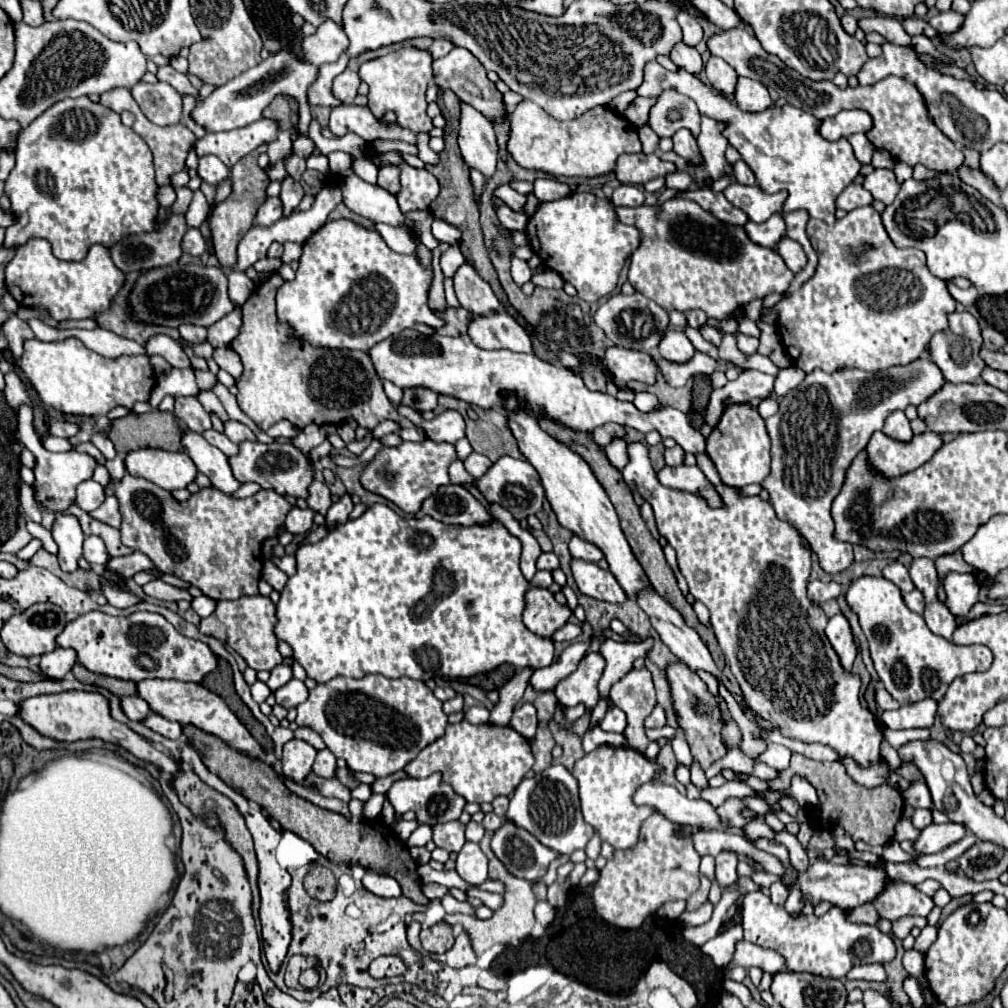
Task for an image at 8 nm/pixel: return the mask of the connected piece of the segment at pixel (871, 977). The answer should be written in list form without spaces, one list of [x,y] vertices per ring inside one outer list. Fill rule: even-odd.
[[[865,964],[853,967],[847,973],[847,979],[865,979],[865,981],[885,982],[887,974],[882,964]]]

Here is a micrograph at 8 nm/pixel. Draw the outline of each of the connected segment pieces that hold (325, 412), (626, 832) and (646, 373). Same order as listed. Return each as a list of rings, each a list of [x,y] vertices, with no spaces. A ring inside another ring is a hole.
[[[273,273],[267,281],[257,285],[241,307],[243,325],[239,335],[231,341],[231,349],[237,351],[243,363],[243,373],[237,383],[237,403],[241,411],[253,419],[261,431],[267,431],[281,419],[291,421],[297,429],[305,429],[311,423],[339,425],[347,419],[355,419],[359,427],[369,431],[387,419],[399,423],[399,413],[387,399],[367,353],[315,349],[293,339],[291,331],[277,323],[275,293],[281,283],[283,279]]]
[[[601,745],[593,753],[579,759],[573,767],[573,775],[579,781],[579,797],[581,797],[581,811],[585,821],[599,831],[601,839],[607,841],[615,849],[629,849],[637,843],[639,837],[639,825],[643,819],[647,819],[653,809],[637,807],[631,801],[631,793],[647,783],[653,781],[653,775],[657,773],[657,765],[647,761],[643,755],[639,755],[633,749],[617,749],[613,745]]]
[[[609,347],[603,357],[605,369],[611,373],[615,385],[621,389],[627,381],[643,381],[653,383],[657,369],[655,361],[651,361],[649,353],[643,351],[631,351],[623,347]]]

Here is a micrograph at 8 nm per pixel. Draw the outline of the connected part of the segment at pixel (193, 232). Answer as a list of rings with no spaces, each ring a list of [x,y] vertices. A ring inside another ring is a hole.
[[[187,229],[185,237],[181,241],[181,249],[185,255],[193,255],[193,257],[199,257],[207,249],[207,243],[205,243],[203,235],[199,233],[199,229]]]

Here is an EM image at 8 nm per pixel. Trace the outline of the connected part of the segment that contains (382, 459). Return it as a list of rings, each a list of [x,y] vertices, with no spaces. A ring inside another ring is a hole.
[[[425,439],[423,443],[409,443],[405,441],[399,447],[385,447],[381,449],[375,459],[363,469],[361,485],[377,493],[391,503],[395,503],[405,513],[417,513],[423,499],[433,493],[439,485],[449,485],[447,467],[457,459],[455,447],[451,443],[433,443]]]

